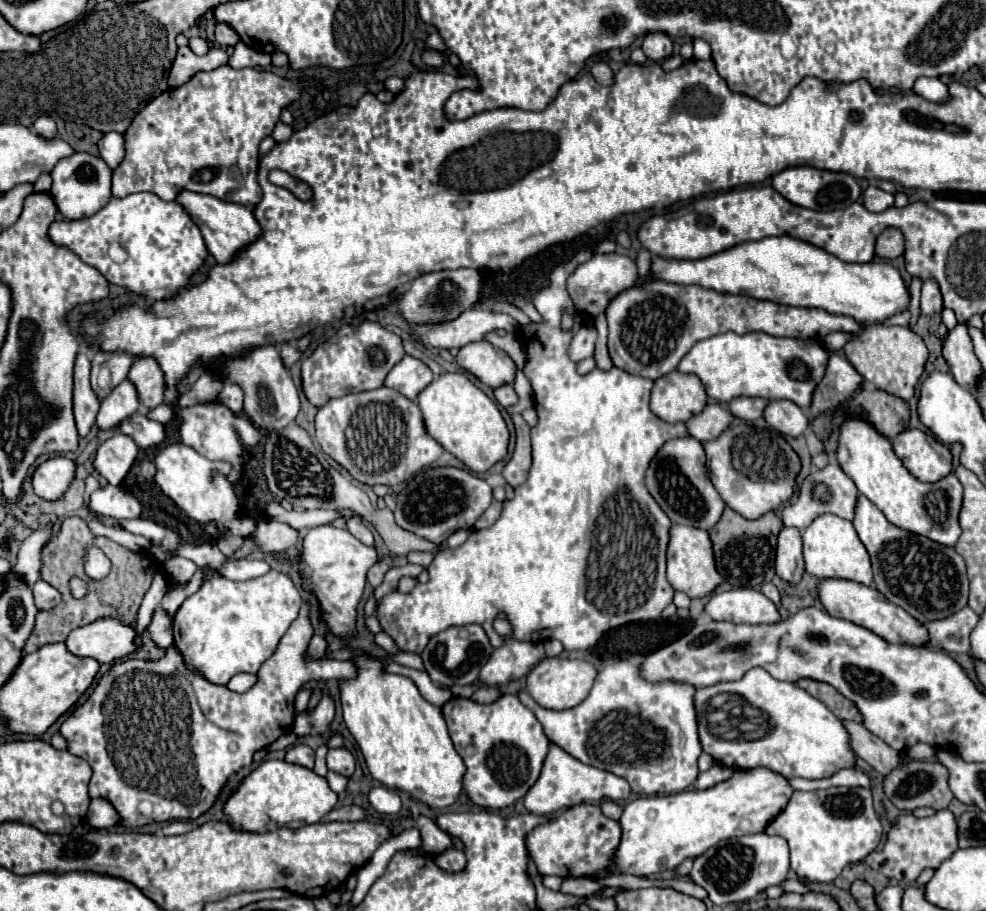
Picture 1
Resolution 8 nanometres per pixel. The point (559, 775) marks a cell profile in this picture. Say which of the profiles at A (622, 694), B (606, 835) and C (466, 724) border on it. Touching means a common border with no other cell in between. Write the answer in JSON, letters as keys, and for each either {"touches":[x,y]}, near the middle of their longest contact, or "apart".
{"A":{"touches":[594,767]},"B":{"touches":[573,805]},"C":{"touches":[539,774]}}

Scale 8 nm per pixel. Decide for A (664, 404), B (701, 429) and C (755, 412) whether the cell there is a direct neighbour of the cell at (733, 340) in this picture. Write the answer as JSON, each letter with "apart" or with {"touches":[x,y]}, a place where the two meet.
{"A":{"touches":[698,378]},"B":{"touches":[719,402]},"C":{"touches":[750,396]}}

